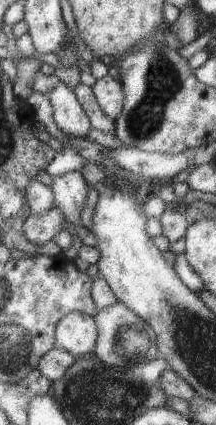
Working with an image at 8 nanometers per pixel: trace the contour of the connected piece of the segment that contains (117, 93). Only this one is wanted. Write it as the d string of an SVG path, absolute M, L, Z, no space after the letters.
M109 74L105 75L96 80L91 91L93 91L101 111L109 119L115 121L123 111L123 99L125 99L125 93L123 93L123 87L121 87L119 80Z

